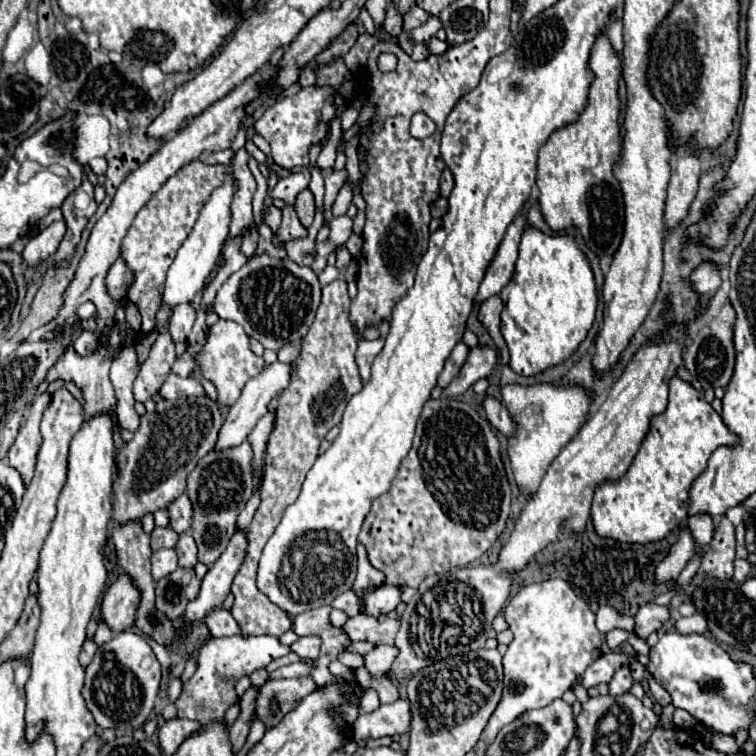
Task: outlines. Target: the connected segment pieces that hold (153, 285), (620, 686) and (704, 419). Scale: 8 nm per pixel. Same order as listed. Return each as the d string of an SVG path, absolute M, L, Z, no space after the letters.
M245 148L235 152L230 164L204 164L200 158L196 158L192 164L180 168L168 182L148 200L148 204L138 212L134 218L124 242L122 242L122 260L126 266L132 270L134 282L126 292L124 298L124 312L126 318L120 324L114 324L114 328L108 334L108 348L114 352L114 358L118 356L118 350L124 344L124 332L132 332L134 340L144 338L148 332L154 328L154 314L158 312L158 306L162 302L162 286L166 280L166 272L170 264L174 262L174 254L186 240L186 236L192 232L198 214L202 206L208 202L210 192L214 192L226 176L236 180L236 192L232 196L230 204L230 230L228 230L228 240L242 236L248 228L252 228L254 218L252 218L252 198L256 192L256 180L248 168L249 153Z
M620 666L620 668L614 672L612 680L608 682L608 690L610 690L610 694L618 696L618 694L626 694L632 684L634 684L634 682L632 682L632 676L630 676L630 668L628 668L628 666Z
M672 376L668 406L664 412L652 416L650 430L644 436L640 450L634 456L626 474L620 480L600 482L594 490L592 524L596 534L630 544L648 544L666 538L676 526L680 526L686 520L690 506L690 486L704 472L710 454L718 446L734 446L736 442L738 438L726 428L720 414L714 412L714 408L704 400L704 396L692 384L684 382L678 376Z

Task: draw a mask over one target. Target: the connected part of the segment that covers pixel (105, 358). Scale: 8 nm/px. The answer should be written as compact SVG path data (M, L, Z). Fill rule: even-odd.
M73 345L64 350L64 354L58 358L58 362L48 370L46 374L46 382L52 384L56 380L64 380L64 382L72 382L76 384L82 392L84 392L84 410L86 416L100 416L100 414L114 414L116 408L116 396L114 396L114 388L110 384L109 372L112 358L110 354L102 354L102 350L94 350L88 357L78 355Z

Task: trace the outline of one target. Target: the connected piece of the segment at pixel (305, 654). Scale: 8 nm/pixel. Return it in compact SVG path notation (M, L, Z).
M310 636L298 638L298 640L292 644L292 652L298 654L300 658L310 658L310 660L314 660L314 658L318 656L318 652L320 652L320 642L318 642L318 638L310 638Z

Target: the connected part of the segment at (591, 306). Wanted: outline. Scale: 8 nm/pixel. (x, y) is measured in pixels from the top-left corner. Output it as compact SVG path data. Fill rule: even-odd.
M526 226L512 280L500 290L504 302L500 330L510 350L510 368L532 376L564 362L586 338L596 312L596 284L586 254L570 234L544 234Z

